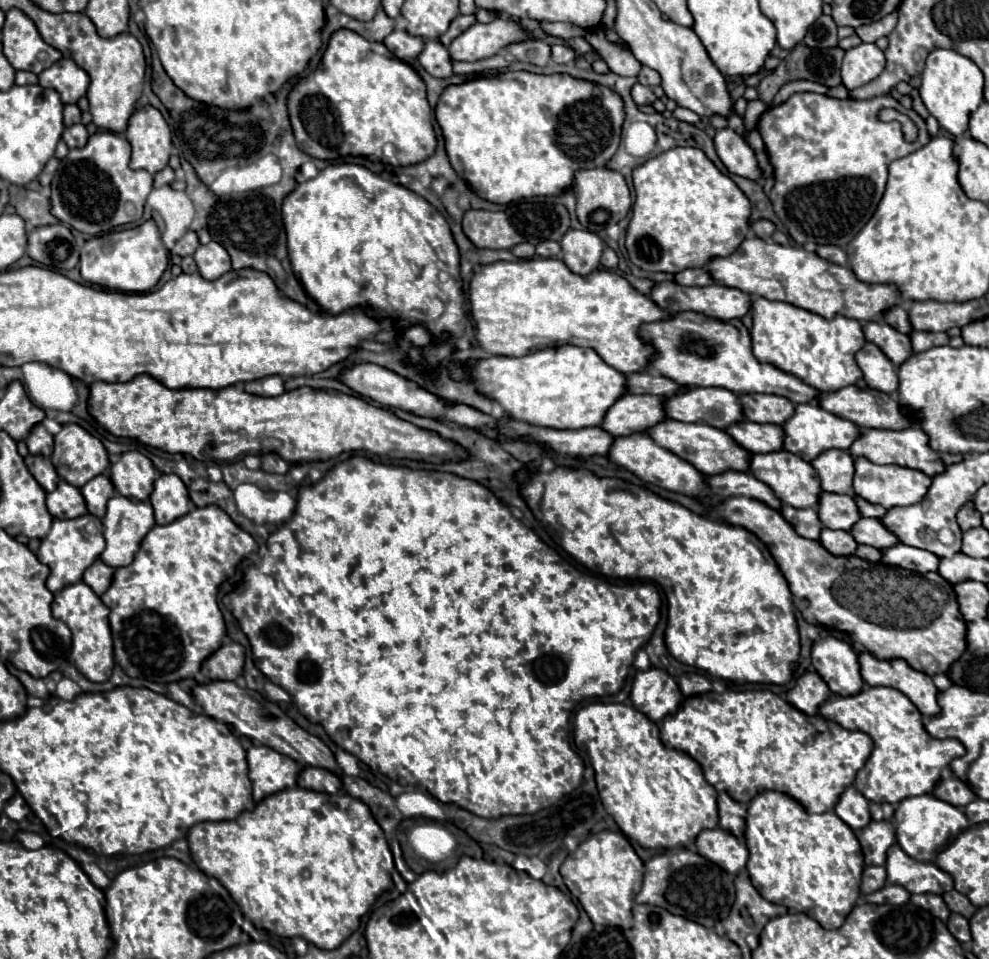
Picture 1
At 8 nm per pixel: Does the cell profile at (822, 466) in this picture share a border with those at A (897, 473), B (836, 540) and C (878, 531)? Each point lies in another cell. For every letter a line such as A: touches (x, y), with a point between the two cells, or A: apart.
A: touches (853, 475)
B: apart
C: apart

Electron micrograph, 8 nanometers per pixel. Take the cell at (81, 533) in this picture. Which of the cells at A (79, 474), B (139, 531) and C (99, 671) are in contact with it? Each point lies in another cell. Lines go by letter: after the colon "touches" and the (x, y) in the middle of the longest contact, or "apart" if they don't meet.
A: apart
B: touches (103, 538)
C: touches (66, 586)

